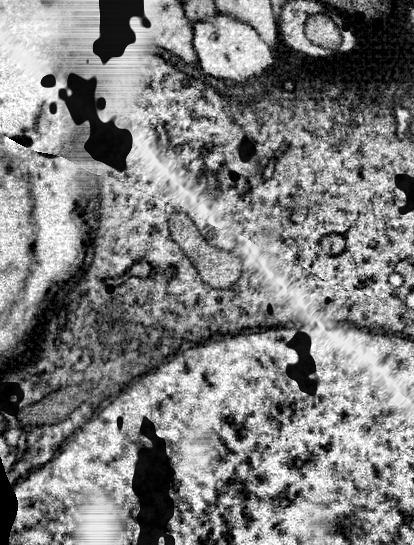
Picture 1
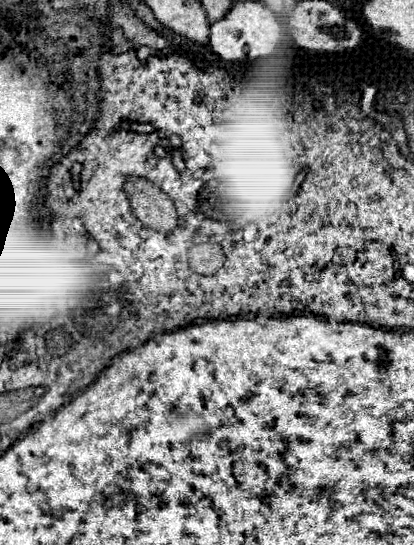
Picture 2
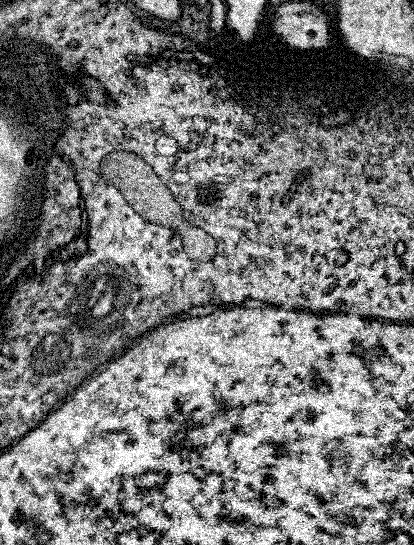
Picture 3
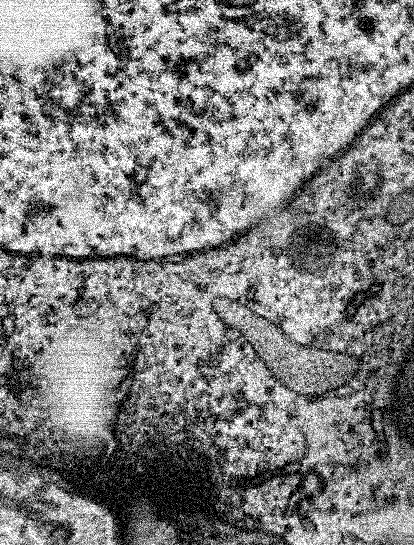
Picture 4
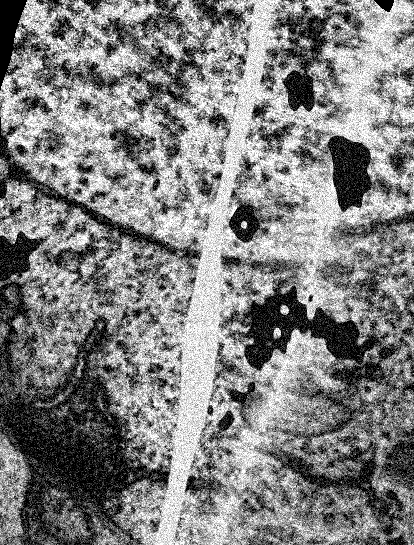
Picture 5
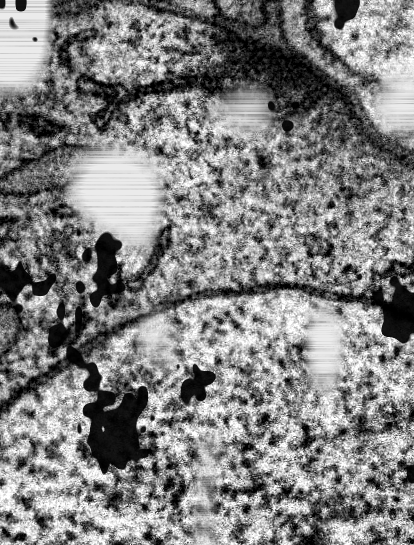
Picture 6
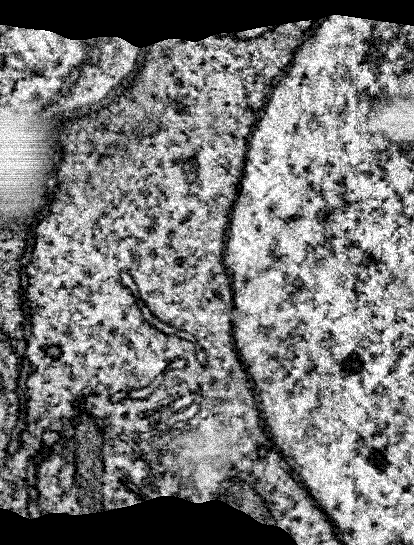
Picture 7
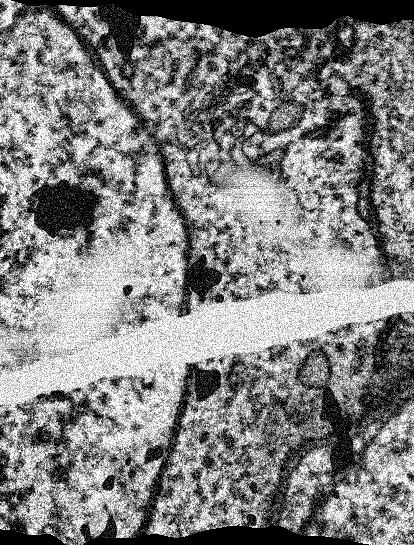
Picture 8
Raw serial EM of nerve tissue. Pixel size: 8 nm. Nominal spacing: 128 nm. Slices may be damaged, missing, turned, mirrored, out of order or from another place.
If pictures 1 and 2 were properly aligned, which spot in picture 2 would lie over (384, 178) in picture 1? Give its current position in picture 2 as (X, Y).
(396, 189)

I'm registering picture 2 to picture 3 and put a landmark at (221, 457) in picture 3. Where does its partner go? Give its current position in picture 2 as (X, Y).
(225, 463)

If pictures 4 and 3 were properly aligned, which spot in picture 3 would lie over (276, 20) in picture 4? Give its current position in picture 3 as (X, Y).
(111, 522)

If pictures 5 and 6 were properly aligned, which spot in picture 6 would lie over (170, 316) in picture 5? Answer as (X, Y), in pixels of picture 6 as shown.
(212, 230)

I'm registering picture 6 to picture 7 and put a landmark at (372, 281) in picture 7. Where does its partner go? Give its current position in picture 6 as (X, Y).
(222, 437)

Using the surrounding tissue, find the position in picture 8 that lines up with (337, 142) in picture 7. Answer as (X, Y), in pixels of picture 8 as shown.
(91, 427)

